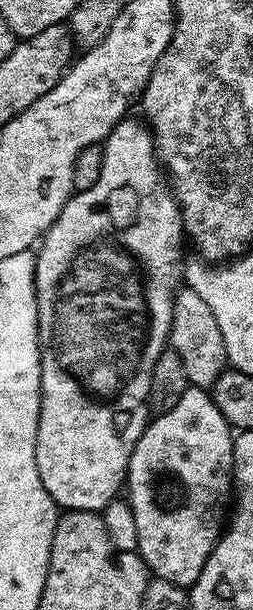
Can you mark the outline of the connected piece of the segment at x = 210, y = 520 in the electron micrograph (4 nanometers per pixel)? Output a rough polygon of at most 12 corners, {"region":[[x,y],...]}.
{"region":[[189,386],[129,461],[136,553],[192,587],[231,506],[233,435]]}

